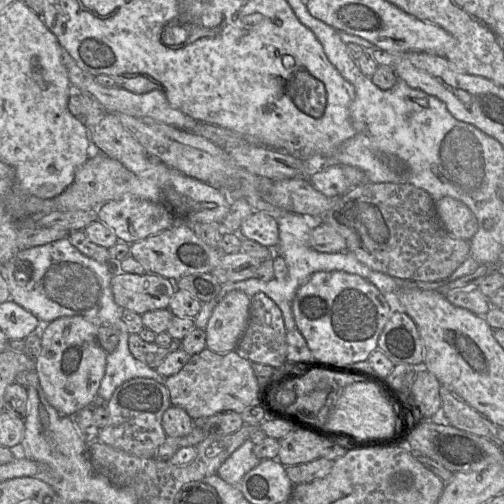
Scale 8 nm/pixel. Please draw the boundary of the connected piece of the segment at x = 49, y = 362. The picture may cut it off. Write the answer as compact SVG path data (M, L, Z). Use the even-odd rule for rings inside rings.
M65 316L48 323L41 337L41 352L35 359L40 386L49 402L59 413L71 416L83 408L92 407L92 401L98 396L98 389L105 374L107 353L97 341L98 328L81 316Z

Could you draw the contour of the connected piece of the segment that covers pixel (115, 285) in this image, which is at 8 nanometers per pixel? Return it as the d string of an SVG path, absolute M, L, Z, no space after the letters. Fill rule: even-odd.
M122 272L113 275L111 288L114 301L118 306L142 315L148 311L168 309L170 300L177 290L174 282L154 273L137 275Z

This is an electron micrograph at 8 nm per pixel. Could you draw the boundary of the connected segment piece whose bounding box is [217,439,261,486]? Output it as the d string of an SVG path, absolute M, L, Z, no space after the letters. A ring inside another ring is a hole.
M250 439L245 441L220 466L218 476L232 486L238 486L244 475L261 461L253 452L254 446Z

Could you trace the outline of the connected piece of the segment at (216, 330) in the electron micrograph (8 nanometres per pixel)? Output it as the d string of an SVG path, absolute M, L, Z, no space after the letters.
M240 290L227 291L219 298L205 328L209 350L218 354L236 350L248 324L250 299Z

